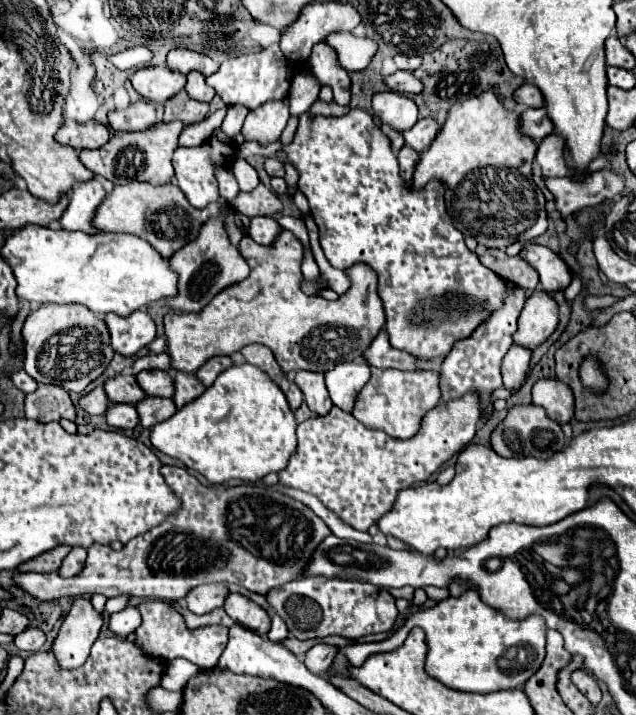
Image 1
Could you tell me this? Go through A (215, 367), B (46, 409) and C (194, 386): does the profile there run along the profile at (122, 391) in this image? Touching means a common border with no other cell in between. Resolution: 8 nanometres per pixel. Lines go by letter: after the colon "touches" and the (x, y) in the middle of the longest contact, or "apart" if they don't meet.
A: apart
B: apart
C: apart

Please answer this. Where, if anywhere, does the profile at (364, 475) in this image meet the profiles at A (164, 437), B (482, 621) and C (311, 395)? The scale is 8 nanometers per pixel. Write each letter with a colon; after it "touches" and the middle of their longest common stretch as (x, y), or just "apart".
A: touches (294, 450)
B: apart
C: touches (325, 413)

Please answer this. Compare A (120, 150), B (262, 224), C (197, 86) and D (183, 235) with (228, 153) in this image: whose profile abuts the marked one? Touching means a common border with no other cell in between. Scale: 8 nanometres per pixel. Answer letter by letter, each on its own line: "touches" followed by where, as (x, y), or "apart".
A: touches (172, 164)
B: apart
C: apart
D: touches (188, 200)

